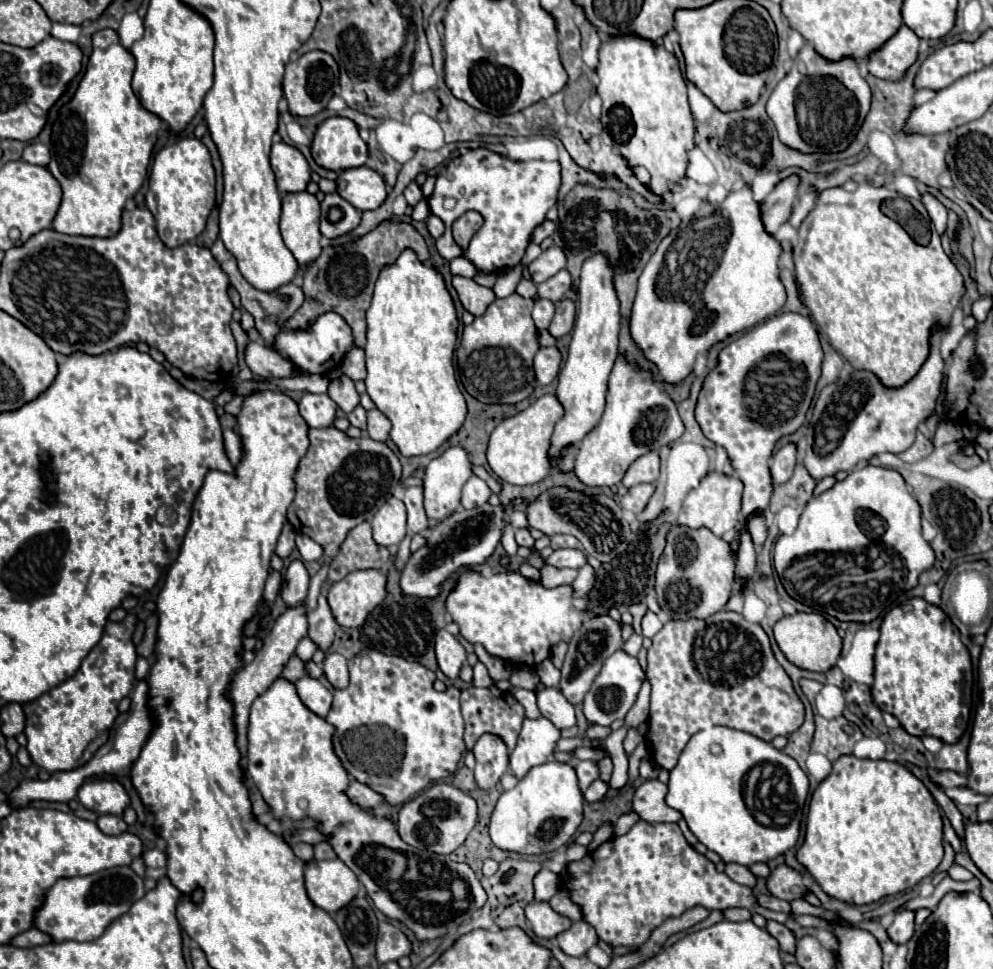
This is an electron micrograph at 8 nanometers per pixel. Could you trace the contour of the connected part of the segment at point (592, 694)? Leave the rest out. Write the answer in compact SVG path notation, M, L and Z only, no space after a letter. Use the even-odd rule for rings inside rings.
M618 649L612 657L608 657L604 661L602 671L598 673L598 677L594 679L590 691L584 697L584 715L586 715L586 719L590 723L596 723L596 725L610 725L616 719L624 719L628 709L634 705L644 679L646 679L646 673L642 671L636 657L630 657L622 649Z

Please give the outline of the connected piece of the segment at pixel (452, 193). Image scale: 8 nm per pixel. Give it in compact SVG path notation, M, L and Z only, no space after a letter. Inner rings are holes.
M470 149L460 157L448 161L446 171L436 177L434 193L428 197L430 211L446 225L442 237L436 239L438 253L452 261L466 255L478 271L498 271L520 263L534 229L546 221L546 213L558 201L560 189L560 163L558 161L512 161L490 149ZM444 199L456 199L452 209L444 207ZM468 209L484 217L484 225L474 233L470 247L462 251L452 237L452 223Z

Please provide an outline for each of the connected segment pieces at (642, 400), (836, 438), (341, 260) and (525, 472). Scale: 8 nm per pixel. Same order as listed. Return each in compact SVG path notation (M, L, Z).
M618 355L608 381L604 415L600 423L580 441L574 471L580 477L580 481L586 483L588 487L618 485L632 461L646 455L652 447L654 451L658 451L670 441L680 439L682 433L684 423L678 415L676 403L668 397L668 393L660 385L656 385L652 373L640 369L624 355Z
M936 323L930 335L930 355L926 363L902 387L884 387L872 371L852 371L846 379L838 379L820 391L812 411L812 439L804 459L806 469L816 481L838 471L852 471L858 461L868 461L878 453L902 453L914 443L916 427L934 413L936 401L942 393L942 335L944 327Z
M392 219L382 221L376 229L368 231L364 237L360 237L356 241L334 243L334 245L324 247L320 257L314 259L306 267L304 285L302 285L306 301L300 307L300 311L296 311L296 315L292 315L286 321L286 327L306 329L318 315L322 315L326 311L336 311L350 325L350 329L354 333L354 345L364 347L364 343L366 343L366 317L364 315L372 301L374 283L380 275L380 269L388 263L394 263L398 259L400 251L406 247L414 249L418 253L418 257L424 263L428 263L430 255L428 255L428 247L426 247L422 235L410 223L396 223Z
M542 395L528 409L516 413L514 417L504 419L490 435L486 457L492 471L502 481L512 485L532 485L552 475L558 469L558 465L548 455L550 437L556 421L560 421L562 417L564 417L564 407L560 407L560 401L556 399L556 395Z

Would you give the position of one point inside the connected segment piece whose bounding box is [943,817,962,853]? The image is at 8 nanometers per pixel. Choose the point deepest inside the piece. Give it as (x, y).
(949, 834)

